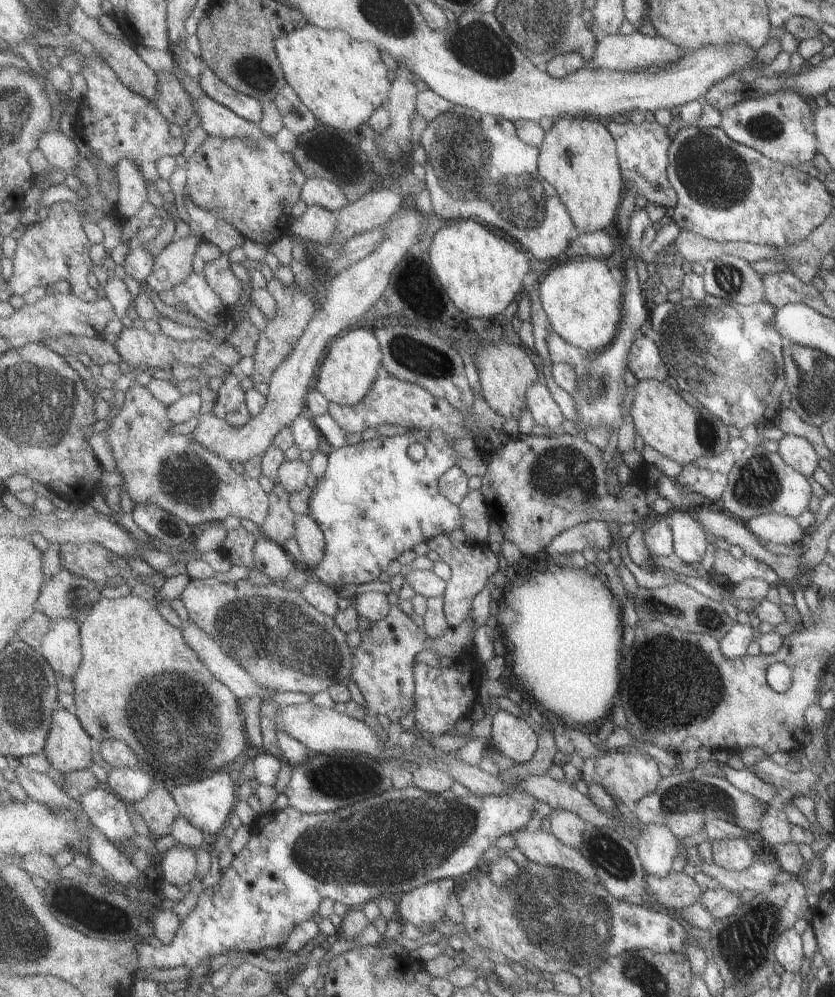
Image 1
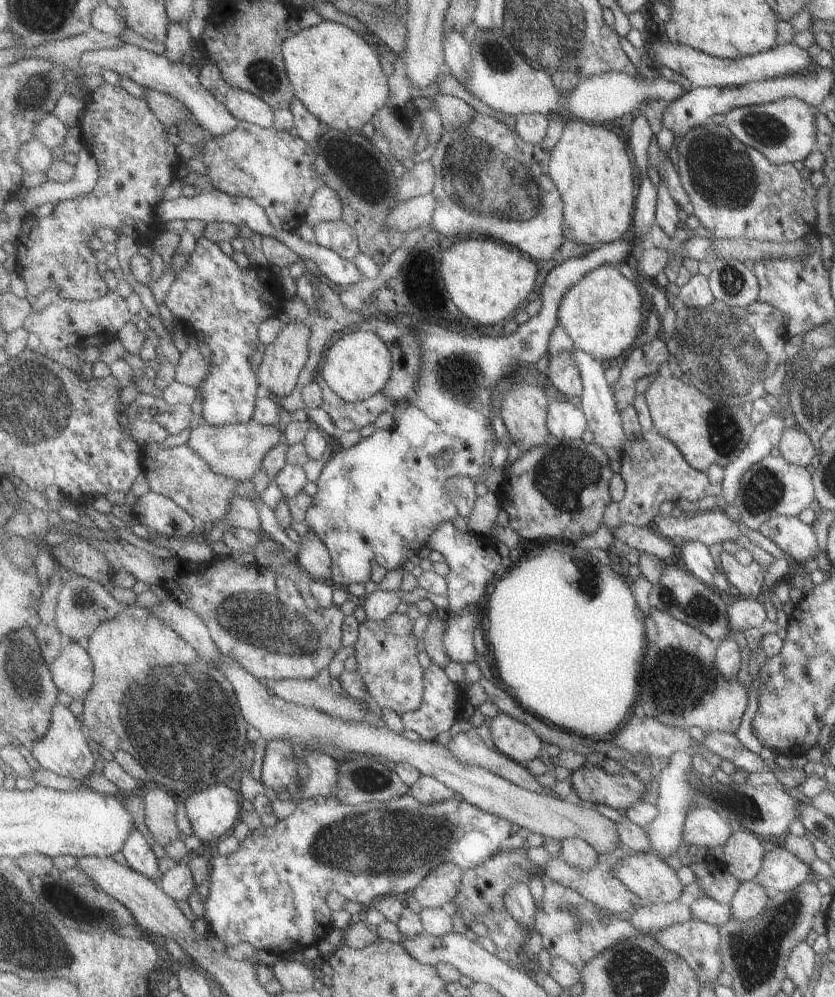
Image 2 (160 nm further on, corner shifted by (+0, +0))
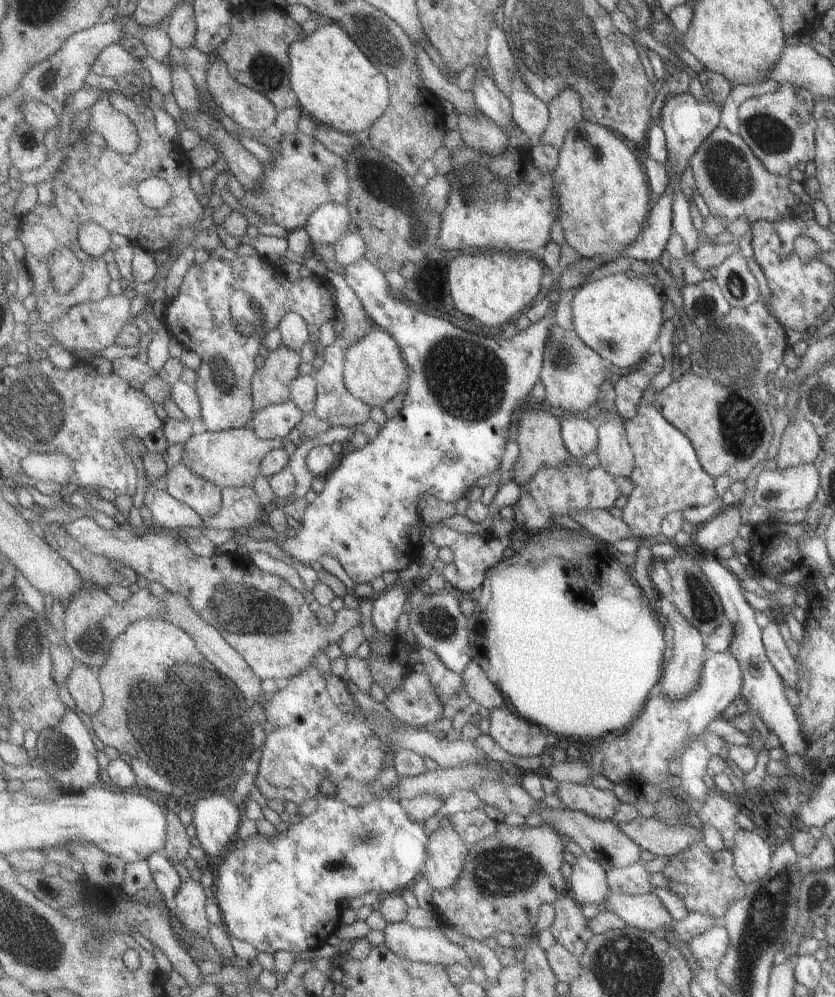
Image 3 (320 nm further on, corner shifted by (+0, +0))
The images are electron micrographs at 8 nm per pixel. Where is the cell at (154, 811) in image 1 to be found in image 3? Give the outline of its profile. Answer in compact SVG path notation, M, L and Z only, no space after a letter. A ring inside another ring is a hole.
M166 804L163 809L168 814L170 832L168 833L168 844L164 850L165 856L175 864L182 863L189 858L191 850L191 837L187 834L187 828L179 821L176 810L171 808L172 804Z

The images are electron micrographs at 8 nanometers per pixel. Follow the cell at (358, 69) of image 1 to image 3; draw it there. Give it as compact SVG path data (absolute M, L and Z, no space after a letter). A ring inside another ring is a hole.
M320 20L317 30L305 40L297 41L291 46L289 57L291 86L298 96L299 105L305 115L316 122L353 135L355 132L369 130L387 112L392 98L388 78L376 63L365 56L364 51L341 24Z

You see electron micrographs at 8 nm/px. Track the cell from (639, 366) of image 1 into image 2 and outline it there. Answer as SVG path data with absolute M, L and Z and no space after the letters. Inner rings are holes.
M661 334L641 348L633 350L621 366L621 373L614 385L614 397L620 410L631 406L635 400L637 382L645 376L657 374L665 361L670 360L671 347Z

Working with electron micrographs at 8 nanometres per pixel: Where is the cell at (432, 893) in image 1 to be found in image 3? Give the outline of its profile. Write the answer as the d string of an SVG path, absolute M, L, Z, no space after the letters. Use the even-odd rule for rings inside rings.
M451 823L439 827L430 835L428 860L424 862L421 876L425 877L433 890L456 885L465 863L469 846Z

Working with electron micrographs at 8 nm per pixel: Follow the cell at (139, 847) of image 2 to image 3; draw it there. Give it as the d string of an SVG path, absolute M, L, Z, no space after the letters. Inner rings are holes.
M153 853L147 860L156 888L167 899L169 906L174 907L176 894L181 888L182 881L179 872L173 868L172 862L164 853Z

